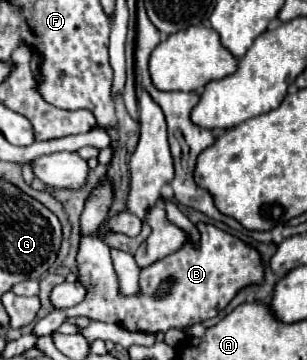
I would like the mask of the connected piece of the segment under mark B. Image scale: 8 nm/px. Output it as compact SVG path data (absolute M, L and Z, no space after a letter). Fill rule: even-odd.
M197 223L195 227L199 229L197 245L191 241L187 233L187 241L183 243L181 249L155 261L153 265L141 271L141 295L137 297L123 297L119 293L119 281L117 275L111 273L111 259L107 255L107 245L93 235L81 237L77 251L77 275L79 275L77 281L87 289L85 299L71 309L53 309L49 315L45 315L35 323L31 333L37 337L49 335L51 331L59 329L63 321L79 315L103 323L115 323L127 331L143 331L143 333L165 333L171 327L185 329L189 325L217 317L217 313L229 305L229 301L237 295L241 287L263 281L263 263L253 247L217 229L215 225ZM167 277L175 277L175 285L171 293L163 299L155 299L153 297L155 289Z

